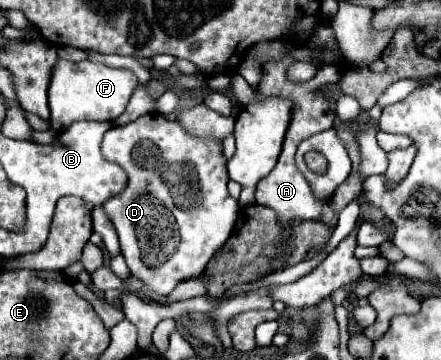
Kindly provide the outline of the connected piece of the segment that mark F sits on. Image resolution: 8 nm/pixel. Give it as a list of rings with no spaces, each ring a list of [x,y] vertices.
[[[60,59],[52,73],[52,81],[48,89],[52,129],[62,131],[66,125],[80,119],[114,121],[118,115],[124,113],[136,87],[138,87],[138,79],[130,69],[116,69],[92,61],[72,63]]]

